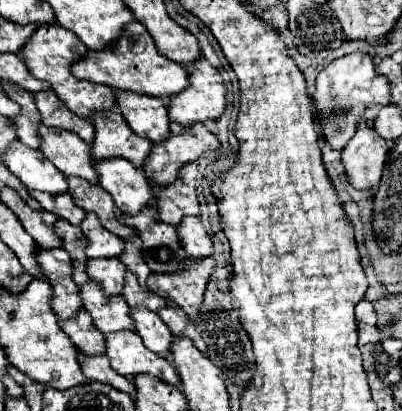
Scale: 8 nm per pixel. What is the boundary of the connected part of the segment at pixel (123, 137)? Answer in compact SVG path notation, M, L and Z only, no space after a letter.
M103 112L103 116L95 116L95 140L93 140L93 156L95 160L107 158L125 158L137 168L145 164L151 152L151 142L135 136L121 112Z

